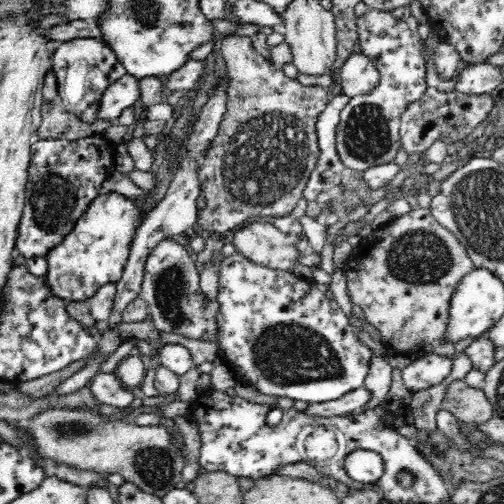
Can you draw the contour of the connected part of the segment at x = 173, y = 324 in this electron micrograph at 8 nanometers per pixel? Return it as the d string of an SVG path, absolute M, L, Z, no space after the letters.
M174 239L158 242L144 264L144 278L139 296L148 303L151 320L155 328L162 330L164 335L176 332L189 339L204 338L216 342L218 301L208 301L200 291L200 275L193 261L192 253Z

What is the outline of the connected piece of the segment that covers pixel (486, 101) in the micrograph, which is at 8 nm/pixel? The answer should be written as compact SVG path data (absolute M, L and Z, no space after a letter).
M429 87L419 101L408 105L408 110L401 116L399 131L401 148L408 156L423 155L428 148L443 137L447 145L462 141L484 121L494 107L491 93L467 95L456 90L439 91Z

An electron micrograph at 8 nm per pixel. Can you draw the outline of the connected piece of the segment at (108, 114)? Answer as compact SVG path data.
M126 73L112 81L110 86L102 92L95 116L97 116L97 120L105 122L105 124L115 122L122 111L128 106L132 106L138 98L140 98L138 79Z

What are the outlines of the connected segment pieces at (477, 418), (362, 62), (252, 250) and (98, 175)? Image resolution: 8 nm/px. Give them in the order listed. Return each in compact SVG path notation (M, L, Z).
M463 380L451 381L440 409L451 412L458 420L474 424L492 418L492 405L482 389L470 388Z
M352 53L345 61L341 73L340 90L349 97L370 92L380 78L374 63L362 53Z
M254 221L238 228L232 235L230 242L236 254L256 265L291 271L301 257L296 249L298 235L284 234L272 223Z
M105 135L79 140L39 139L32 144L25 208L16 239L17 254L26 259L45 258L54 246L63 242L76 220L100 194L106 176L115 172L116 148L117 145L106 142Z

